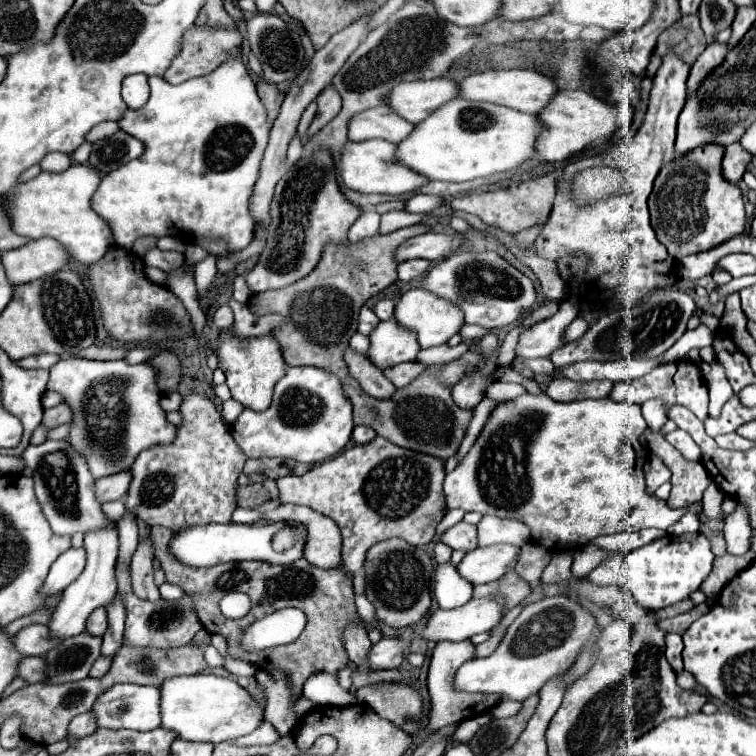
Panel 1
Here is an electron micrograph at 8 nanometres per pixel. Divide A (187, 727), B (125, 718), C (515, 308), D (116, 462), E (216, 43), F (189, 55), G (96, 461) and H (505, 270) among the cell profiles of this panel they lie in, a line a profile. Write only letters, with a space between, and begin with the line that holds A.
A
B
C H
D G
E F

